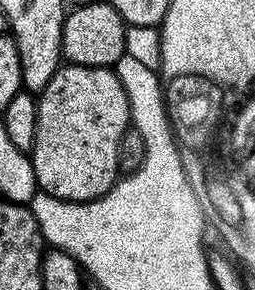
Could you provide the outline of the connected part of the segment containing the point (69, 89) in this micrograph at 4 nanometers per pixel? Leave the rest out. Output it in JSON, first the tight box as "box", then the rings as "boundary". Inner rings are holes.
{"box":[32,65,132,203],"boundary":[[[62,65],[36,100],[32,162],[39,188],[66,203],[98,199],[119,178],[120,141],[132,123],[130,102],[117,70]]]}

